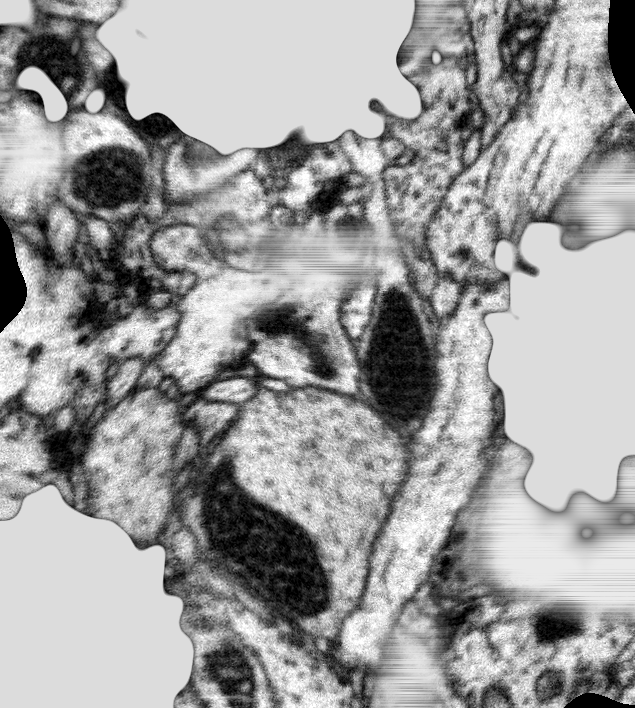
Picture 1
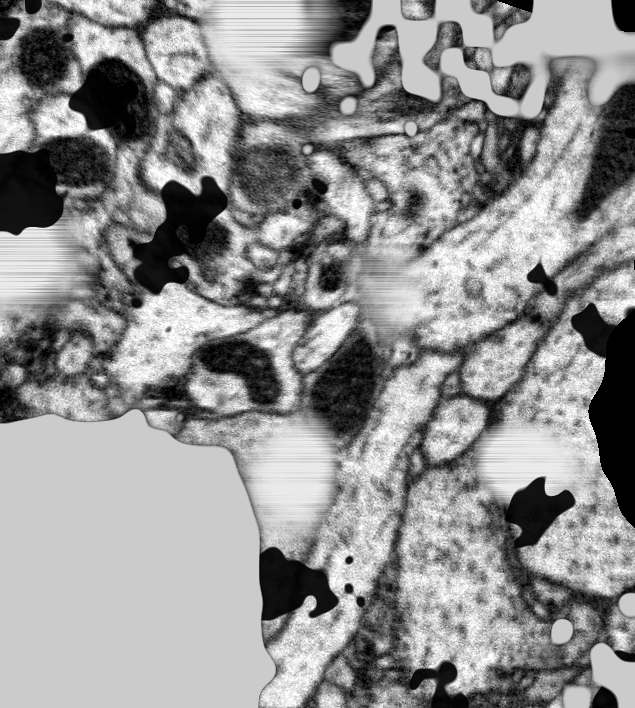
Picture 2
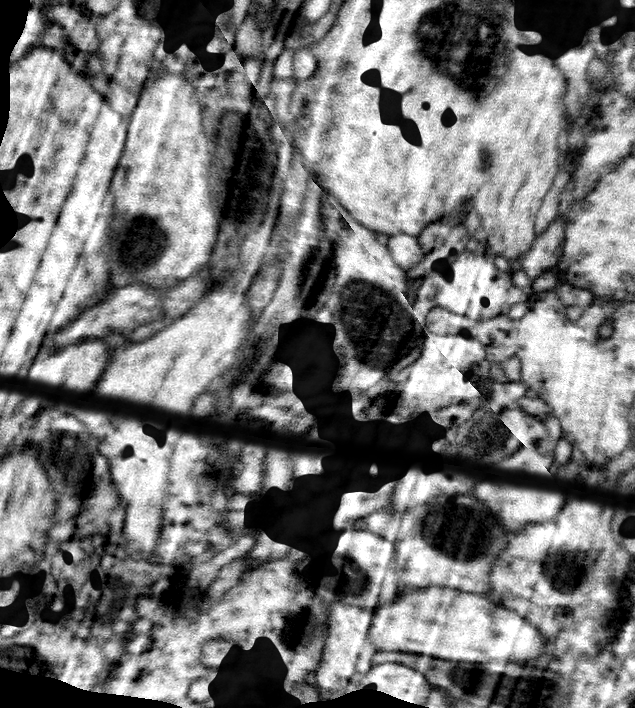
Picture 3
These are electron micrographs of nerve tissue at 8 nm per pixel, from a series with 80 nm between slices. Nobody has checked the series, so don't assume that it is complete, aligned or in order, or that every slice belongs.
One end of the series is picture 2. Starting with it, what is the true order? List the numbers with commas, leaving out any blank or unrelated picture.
2, 1, 3

